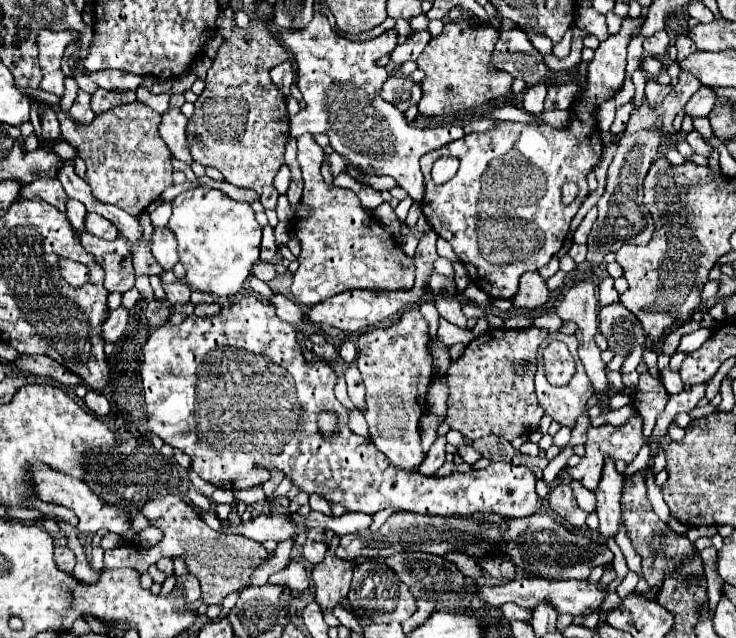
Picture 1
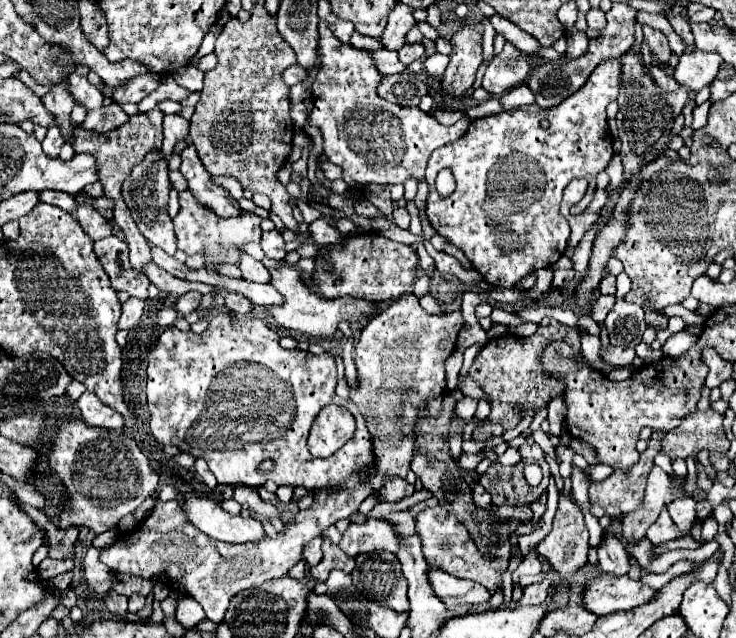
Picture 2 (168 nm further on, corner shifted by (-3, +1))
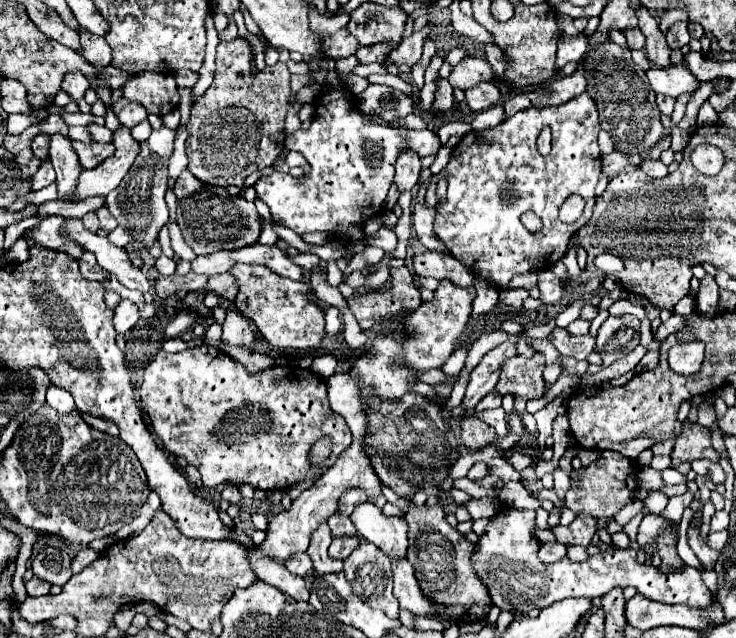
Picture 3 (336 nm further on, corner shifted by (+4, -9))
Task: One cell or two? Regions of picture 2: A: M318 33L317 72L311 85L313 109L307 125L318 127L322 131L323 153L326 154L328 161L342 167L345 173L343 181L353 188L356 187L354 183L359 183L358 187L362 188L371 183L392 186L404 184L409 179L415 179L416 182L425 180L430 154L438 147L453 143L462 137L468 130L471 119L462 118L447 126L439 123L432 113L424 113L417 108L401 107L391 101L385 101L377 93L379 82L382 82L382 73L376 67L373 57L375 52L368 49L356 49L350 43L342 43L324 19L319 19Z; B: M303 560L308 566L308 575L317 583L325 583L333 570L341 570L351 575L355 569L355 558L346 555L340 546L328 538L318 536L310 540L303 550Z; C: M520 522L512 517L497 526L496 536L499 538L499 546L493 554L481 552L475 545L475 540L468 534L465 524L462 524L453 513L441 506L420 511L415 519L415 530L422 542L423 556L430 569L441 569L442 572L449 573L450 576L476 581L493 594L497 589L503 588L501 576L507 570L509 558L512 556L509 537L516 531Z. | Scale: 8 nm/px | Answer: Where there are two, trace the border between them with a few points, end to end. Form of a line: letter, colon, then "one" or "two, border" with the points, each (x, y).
A: one
B: two, border (323, 539), (320, 545), (322, 551), (321, 558), (314, 565), (308, 567)
C: one

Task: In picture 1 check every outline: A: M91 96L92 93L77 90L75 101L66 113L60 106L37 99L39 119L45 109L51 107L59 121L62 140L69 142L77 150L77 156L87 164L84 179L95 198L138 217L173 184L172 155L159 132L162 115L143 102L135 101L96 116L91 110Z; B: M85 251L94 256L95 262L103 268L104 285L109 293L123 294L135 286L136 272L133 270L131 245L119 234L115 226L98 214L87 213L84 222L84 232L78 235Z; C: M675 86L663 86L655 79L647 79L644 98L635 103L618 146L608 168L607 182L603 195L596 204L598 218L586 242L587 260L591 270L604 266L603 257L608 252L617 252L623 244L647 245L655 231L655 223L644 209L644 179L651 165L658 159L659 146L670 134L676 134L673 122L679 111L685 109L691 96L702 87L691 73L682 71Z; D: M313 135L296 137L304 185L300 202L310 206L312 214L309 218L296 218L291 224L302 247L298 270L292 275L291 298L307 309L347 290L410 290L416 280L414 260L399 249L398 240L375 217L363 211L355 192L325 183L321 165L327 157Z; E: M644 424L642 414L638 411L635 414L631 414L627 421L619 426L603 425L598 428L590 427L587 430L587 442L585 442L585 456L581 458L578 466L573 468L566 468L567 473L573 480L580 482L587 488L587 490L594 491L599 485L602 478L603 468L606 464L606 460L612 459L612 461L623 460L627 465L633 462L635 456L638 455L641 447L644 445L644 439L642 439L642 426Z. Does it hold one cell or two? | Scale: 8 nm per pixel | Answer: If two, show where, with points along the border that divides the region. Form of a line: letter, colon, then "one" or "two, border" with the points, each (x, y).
A: two, border (66, 112), (76, 123), (85, 124), (96, 117)
B: two, border (84, 231), (108, 240), (114, 239), (119, 234)
C: two, border (672, 87), (658, 106), (649, 106), (645, 96)
D: one
E: one

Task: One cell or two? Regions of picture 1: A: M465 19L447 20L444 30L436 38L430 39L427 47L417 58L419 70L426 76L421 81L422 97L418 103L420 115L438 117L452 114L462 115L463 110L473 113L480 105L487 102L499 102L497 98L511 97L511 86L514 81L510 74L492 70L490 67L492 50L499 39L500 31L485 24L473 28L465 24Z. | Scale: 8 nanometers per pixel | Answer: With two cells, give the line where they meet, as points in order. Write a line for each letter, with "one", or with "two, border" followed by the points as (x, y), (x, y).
A: one

